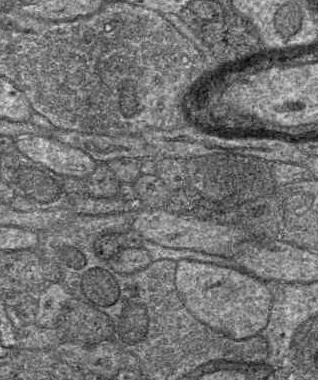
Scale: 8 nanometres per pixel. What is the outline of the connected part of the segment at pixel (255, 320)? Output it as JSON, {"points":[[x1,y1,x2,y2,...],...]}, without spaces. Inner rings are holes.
{"points":[[182,259,177,262,175,286,185,307,196,319,232,339,255,336,268,323,273,301,269,286,239,268]]}

